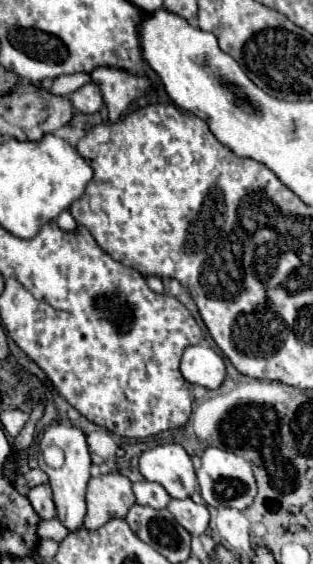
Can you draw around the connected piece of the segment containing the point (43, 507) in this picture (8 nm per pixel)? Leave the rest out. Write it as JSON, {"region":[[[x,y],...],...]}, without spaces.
{"region":[[[37,485],[29,491],[27,499],[31,501],[33,511],[39,515],[41,521],[49,521],[57,517],[57,509],[53,503],[53,495],[51,495],[51,487],[49,485]]]}

